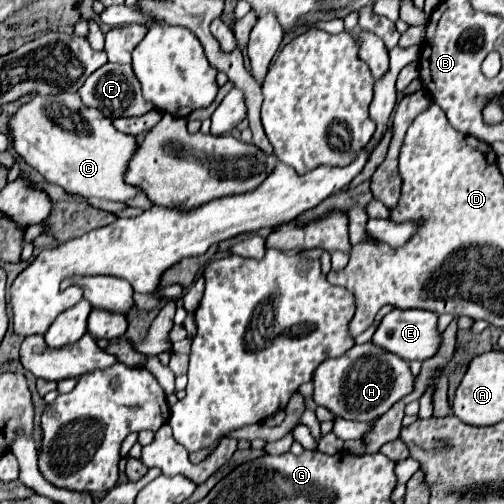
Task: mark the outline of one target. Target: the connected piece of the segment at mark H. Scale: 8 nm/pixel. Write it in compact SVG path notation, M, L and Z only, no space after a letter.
M374 343L354 345L342 357L322 361L316 367L312 381L314 403L326 407L334 417L348 421L372 421L414 389L414 375L410 373L408 363Z

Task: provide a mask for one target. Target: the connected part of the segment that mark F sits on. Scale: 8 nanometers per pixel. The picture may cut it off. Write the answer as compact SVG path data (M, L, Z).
M106 63L98 71L94 71L86 83L80 87L80 97L82 103L88 107L100 109L106 117L118 119L118 117L140 117L146 115L148 111L154 109L150 101L144 101L140 83L136 81L136 75L132 71L132 65L116 65L116 63Z

